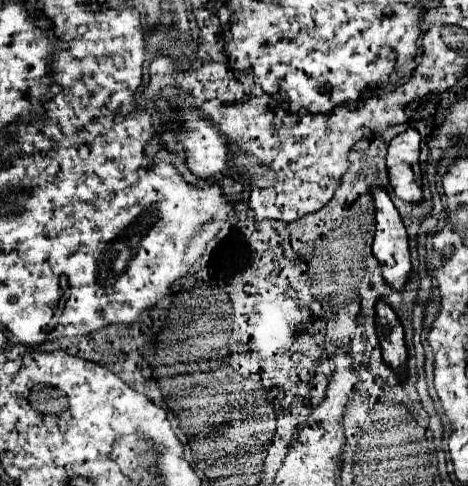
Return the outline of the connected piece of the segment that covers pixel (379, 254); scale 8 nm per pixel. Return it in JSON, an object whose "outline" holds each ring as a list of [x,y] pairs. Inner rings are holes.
{"outline":[[[378,186],[372,190],[372,202],[376,210],[376,234],[372,244],[374,256],[382,264],[384,280],[392,288],[402,290],[412,268],[406,228],[384,188]]]}

